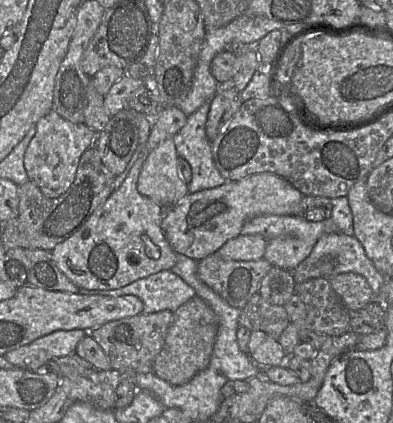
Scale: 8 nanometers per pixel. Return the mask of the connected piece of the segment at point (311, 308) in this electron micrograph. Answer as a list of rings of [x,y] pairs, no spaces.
[[[315,278],[300,284],[296,283],[295,294],[305,303],[307,315],[302,320],[291,322],[278,340],[287,358],[294,354],[295,347],[301,342],[300,330],[309,330],[331,337],[340,336],[351,331],[350,311],[345,307],[326,278]]]

